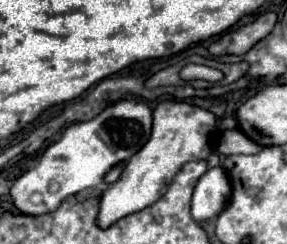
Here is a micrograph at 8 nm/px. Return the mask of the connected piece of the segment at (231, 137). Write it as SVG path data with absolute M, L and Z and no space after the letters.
M225 130L221 134L221 142L219 142L219 152L225 156L231 154L257 154L263 146L255 144L253 140L249 140L241 130Z

